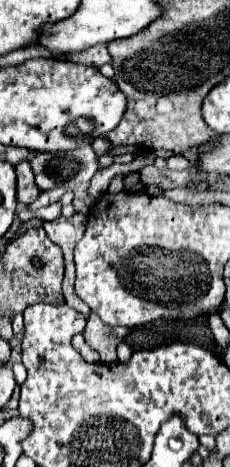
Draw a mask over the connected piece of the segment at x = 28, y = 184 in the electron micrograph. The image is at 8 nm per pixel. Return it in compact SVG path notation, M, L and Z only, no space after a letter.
M20 162L16 166L16 176L18 176L16 198L18 198L20 204L28 206L40 196L40 190L38 190L38 186L34 182L34 174L32 174L32 168L30 168L30 162Z

